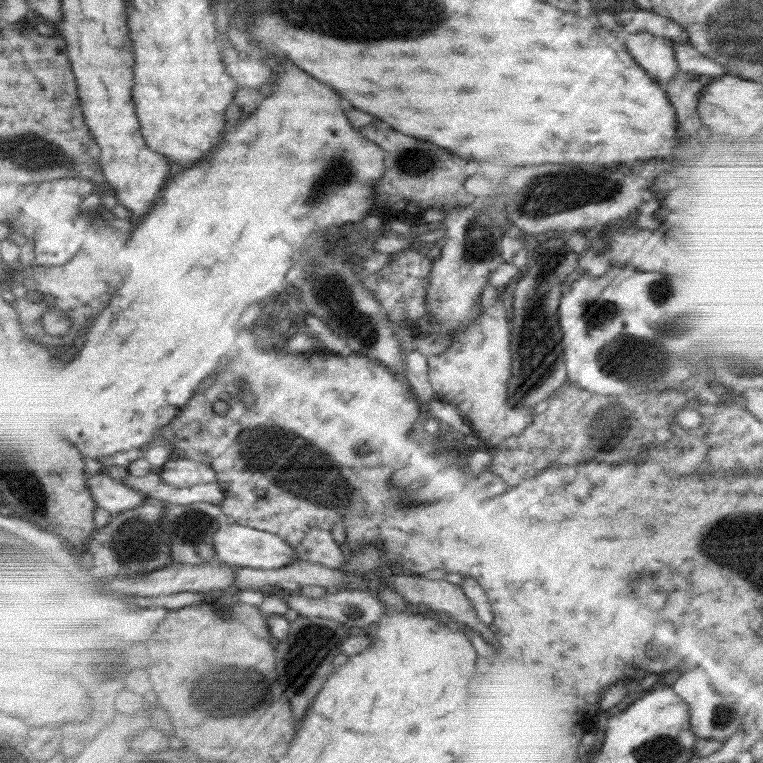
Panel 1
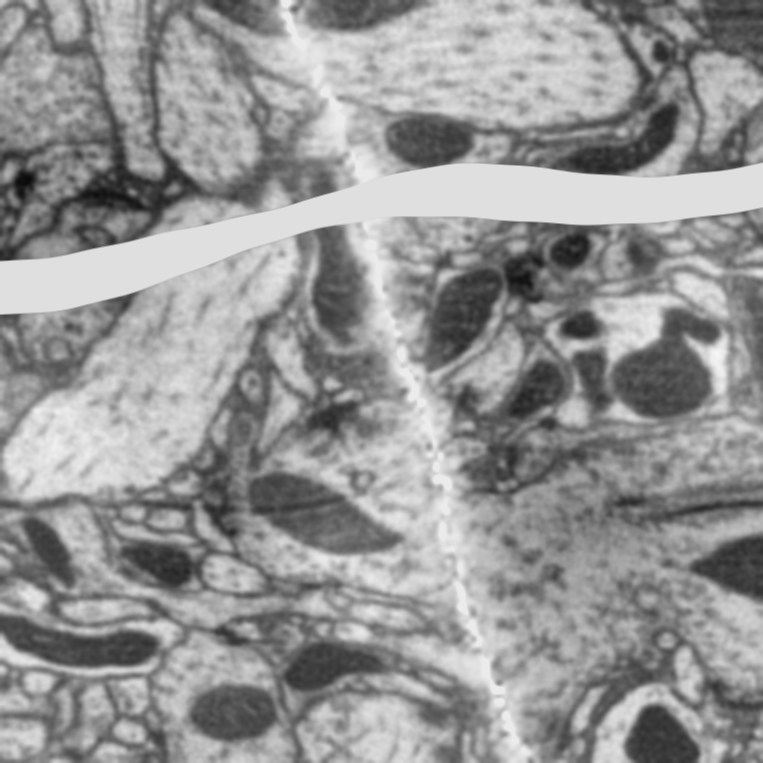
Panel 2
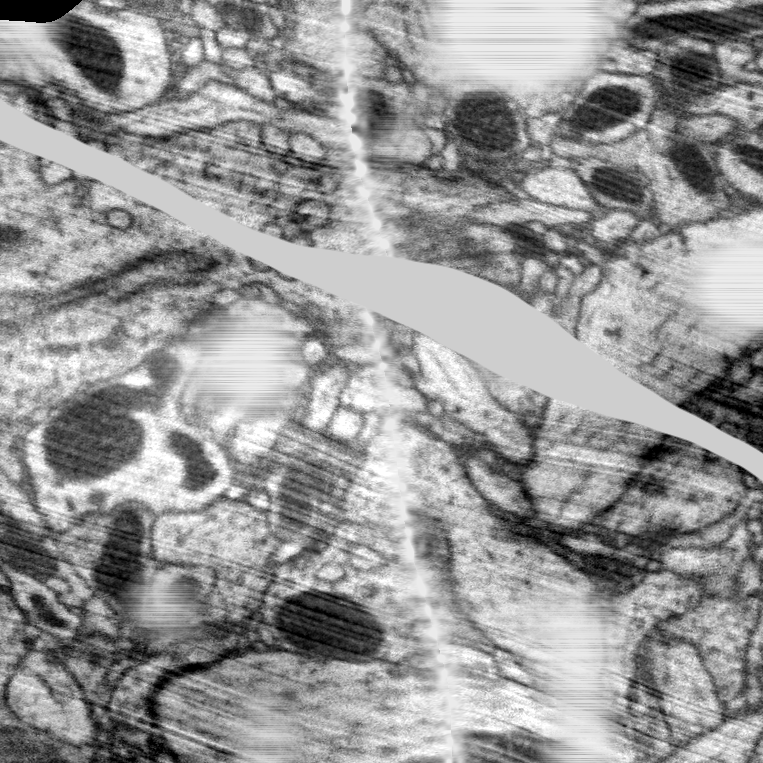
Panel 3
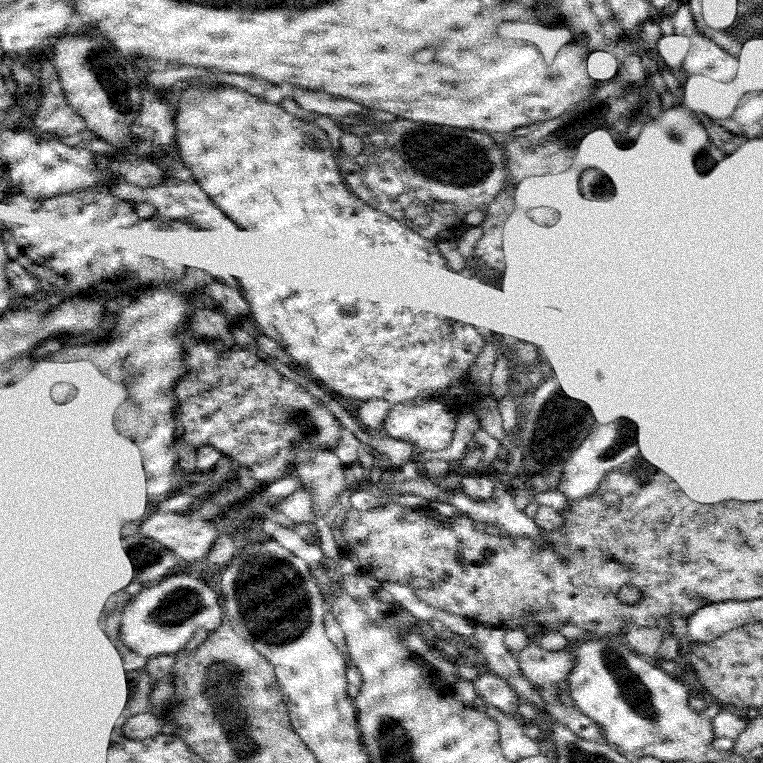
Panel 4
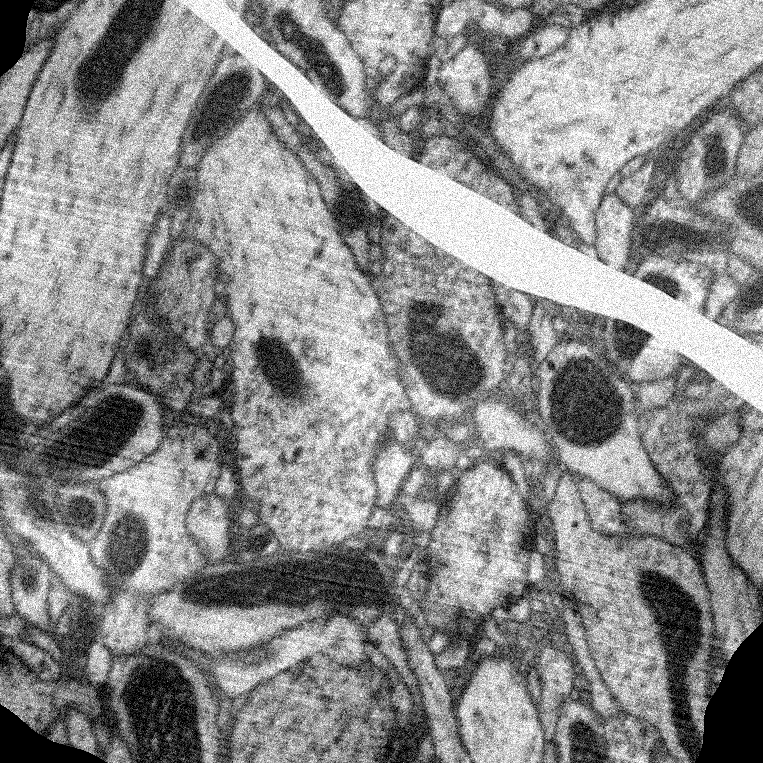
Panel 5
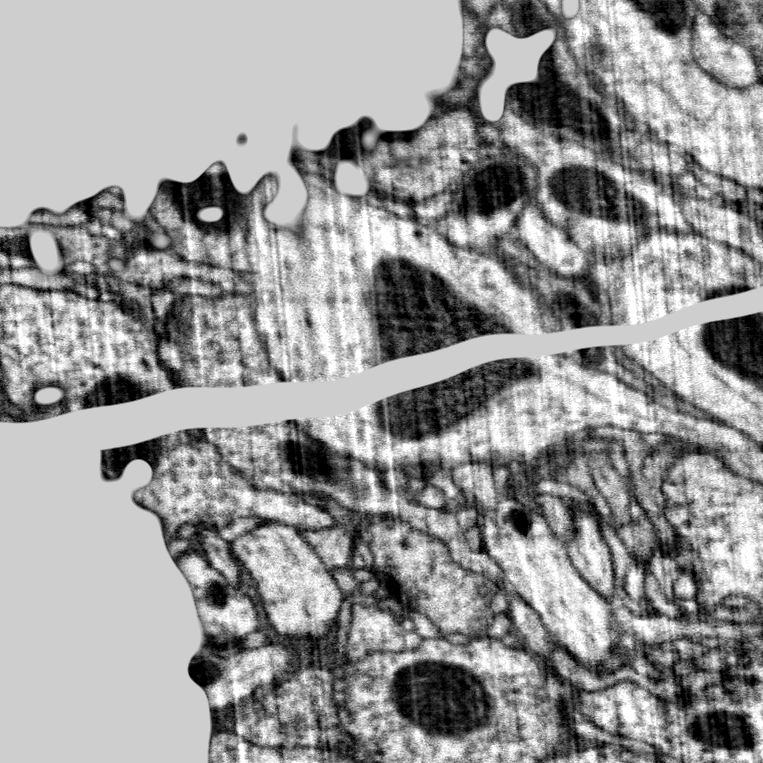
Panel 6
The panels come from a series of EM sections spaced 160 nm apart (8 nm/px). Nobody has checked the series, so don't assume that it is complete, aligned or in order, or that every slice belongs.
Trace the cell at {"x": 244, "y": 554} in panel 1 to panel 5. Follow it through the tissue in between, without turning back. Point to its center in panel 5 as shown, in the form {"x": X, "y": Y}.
{"x": 615, "y": 220}

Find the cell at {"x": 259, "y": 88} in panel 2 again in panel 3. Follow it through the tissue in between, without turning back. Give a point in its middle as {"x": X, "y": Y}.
{"x": 477, "y": 661}

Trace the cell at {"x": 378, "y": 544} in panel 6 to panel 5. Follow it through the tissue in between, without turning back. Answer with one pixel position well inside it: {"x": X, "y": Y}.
{"x": 465, "y": 583}

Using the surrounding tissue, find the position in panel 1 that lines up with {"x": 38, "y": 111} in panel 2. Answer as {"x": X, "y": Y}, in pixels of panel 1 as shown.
{"x": 29, "y": 126}

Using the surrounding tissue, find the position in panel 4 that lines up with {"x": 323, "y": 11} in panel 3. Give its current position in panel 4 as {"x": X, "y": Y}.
{"x": 432, "y": 760}

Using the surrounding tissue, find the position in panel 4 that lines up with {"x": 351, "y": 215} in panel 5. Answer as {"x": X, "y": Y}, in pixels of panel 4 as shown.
{"x": 220, "y": 297}

